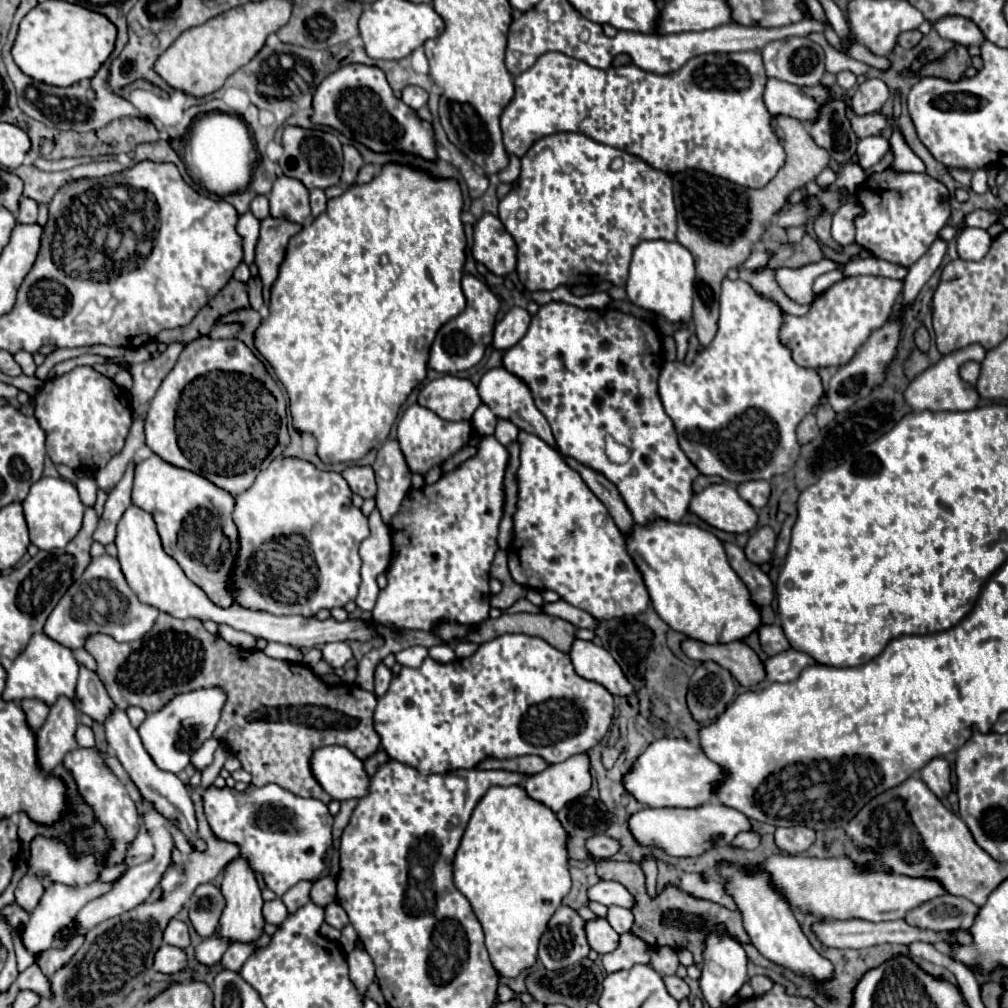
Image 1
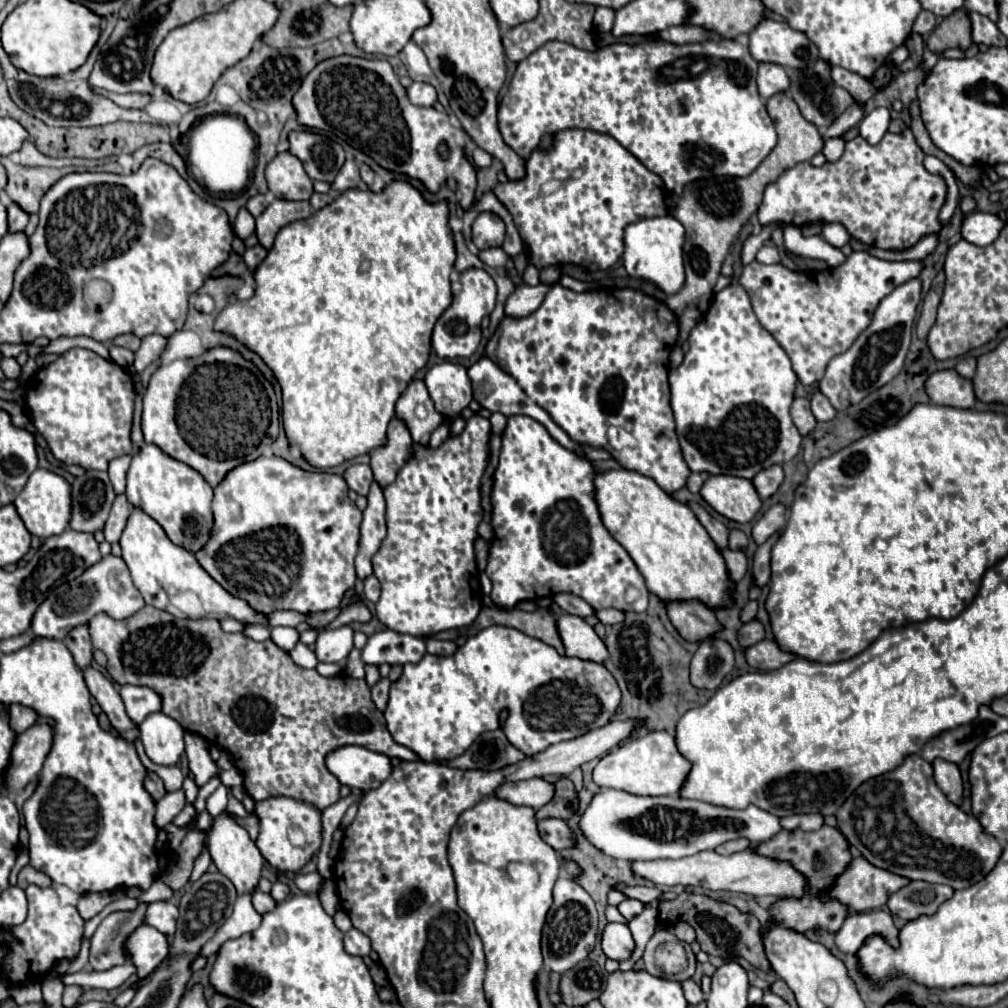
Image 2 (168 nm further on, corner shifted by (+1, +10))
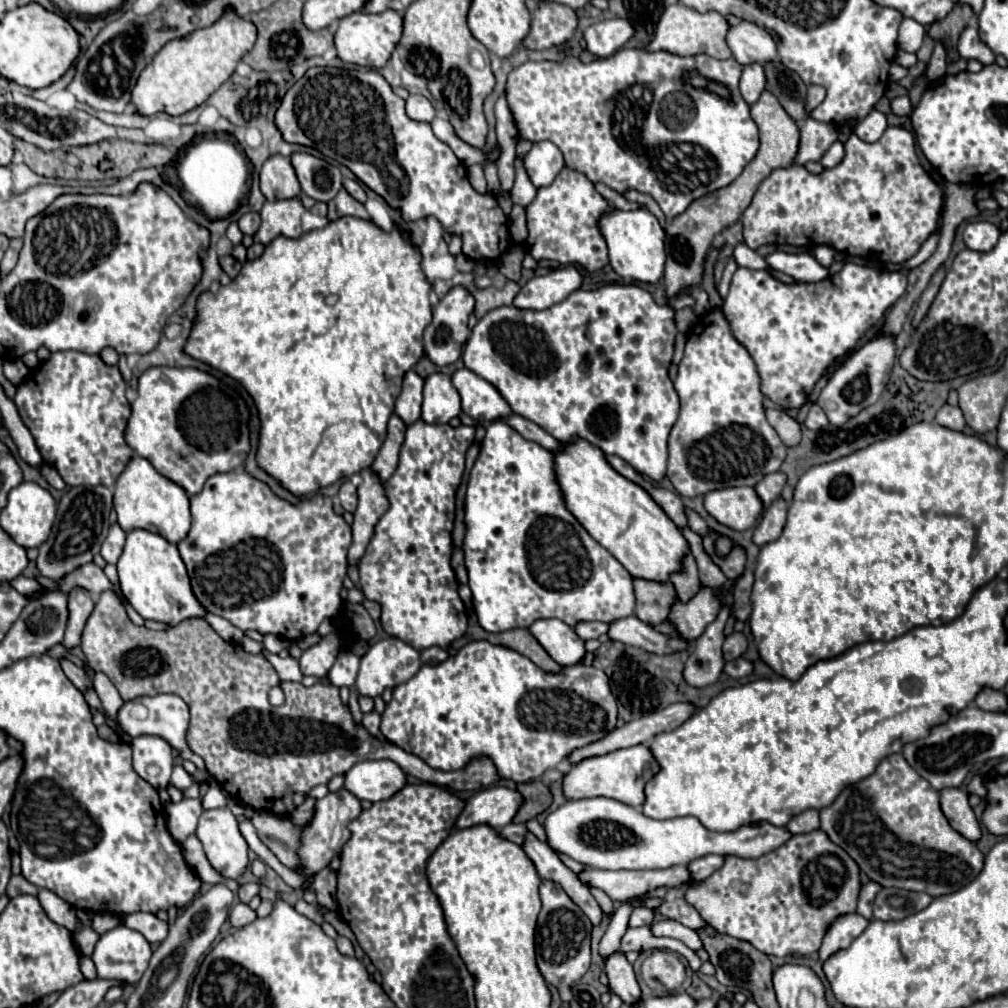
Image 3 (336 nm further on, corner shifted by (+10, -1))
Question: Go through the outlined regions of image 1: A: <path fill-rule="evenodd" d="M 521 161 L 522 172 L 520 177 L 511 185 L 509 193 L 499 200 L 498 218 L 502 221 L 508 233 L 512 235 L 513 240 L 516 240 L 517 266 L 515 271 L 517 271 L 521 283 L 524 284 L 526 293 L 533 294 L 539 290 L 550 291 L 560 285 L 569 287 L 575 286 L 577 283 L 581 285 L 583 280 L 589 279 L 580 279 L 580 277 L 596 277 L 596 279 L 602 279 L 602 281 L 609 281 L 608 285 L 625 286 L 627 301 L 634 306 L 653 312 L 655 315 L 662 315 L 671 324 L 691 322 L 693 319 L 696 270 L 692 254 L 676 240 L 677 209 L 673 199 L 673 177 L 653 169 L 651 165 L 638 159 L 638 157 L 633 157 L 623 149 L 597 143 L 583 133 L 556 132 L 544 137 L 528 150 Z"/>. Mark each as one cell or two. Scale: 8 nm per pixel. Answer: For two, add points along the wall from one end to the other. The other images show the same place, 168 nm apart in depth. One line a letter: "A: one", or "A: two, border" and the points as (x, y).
A: two, border (675, 240), (642, 240), (632, 251), (625, 285)

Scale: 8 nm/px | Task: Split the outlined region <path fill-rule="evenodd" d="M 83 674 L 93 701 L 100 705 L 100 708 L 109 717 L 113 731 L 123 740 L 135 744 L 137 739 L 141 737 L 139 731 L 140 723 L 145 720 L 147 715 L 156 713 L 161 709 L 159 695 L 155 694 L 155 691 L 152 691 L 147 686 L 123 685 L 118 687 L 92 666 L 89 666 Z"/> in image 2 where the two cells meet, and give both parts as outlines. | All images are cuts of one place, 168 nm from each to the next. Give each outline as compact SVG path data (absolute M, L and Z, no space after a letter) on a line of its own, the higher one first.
M89 666L83 674L93 701L100 705L109 717L113 731L123 740L135 744L141 737L139 726L127 715L119 687L92 666Z
M123 685L118 690L125 704L127 715L138 726L147 715L161 709L159 695L147 686Z

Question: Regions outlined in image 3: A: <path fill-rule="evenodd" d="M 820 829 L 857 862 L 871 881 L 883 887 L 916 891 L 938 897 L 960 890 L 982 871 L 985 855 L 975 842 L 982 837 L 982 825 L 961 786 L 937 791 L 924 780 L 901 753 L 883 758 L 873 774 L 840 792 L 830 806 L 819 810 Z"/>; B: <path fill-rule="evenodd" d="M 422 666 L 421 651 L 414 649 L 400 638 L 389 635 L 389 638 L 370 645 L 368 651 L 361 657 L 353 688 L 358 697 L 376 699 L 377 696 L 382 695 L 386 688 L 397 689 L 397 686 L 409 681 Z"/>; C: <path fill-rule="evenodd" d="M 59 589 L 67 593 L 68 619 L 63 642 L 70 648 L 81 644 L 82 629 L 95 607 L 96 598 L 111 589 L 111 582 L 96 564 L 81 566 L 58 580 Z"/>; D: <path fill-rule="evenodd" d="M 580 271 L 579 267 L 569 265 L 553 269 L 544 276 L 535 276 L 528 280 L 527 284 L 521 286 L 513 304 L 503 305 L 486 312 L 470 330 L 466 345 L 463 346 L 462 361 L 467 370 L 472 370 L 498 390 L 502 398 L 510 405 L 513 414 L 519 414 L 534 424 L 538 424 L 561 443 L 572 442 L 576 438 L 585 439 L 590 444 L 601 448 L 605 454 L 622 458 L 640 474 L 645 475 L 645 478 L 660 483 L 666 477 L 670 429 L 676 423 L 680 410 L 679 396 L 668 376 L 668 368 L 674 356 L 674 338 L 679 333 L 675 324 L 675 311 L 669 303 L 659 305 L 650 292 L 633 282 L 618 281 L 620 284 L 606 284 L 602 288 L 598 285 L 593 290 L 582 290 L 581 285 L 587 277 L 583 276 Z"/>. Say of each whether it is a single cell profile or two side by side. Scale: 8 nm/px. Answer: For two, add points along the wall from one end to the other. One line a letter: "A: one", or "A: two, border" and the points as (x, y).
A: two, border (939, 791), (940, 809), (948, 823), (964, 837), (974, 842)
B: one
C: two, border (68, 592), (73, 586), (81, 586), (87, 589), (95, 598)
D: two, border (579, 289), (575, 289), (560, 301), (543, 309), (530, 309), (512, 305)

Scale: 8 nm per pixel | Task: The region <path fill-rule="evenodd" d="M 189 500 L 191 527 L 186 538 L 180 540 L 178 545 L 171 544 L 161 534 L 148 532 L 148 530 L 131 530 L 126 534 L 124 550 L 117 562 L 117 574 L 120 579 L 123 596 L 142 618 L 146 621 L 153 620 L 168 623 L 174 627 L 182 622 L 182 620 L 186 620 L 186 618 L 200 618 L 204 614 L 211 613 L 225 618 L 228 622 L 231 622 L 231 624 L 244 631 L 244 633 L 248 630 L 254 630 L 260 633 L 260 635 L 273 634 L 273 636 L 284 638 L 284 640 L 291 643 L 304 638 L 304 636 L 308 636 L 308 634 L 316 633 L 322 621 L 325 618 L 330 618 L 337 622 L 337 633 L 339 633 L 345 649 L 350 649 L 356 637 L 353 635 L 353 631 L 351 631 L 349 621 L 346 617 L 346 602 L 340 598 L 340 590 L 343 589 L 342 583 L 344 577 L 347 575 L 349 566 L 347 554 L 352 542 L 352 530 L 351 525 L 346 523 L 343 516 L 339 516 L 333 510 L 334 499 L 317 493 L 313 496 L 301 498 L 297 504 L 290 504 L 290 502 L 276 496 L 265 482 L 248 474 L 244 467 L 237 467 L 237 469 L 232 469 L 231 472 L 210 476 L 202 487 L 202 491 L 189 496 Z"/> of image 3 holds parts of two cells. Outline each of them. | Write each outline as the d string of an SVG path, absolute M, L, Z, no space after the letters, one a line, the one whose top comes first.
M237 467L237 469L232 469L231 472L213 474L210 476L202 487L202 491L193 496L189 496L189 500L191 527L186 538L178 542L177 548L184 561L184 565L186 565L193 594L206 613L216 614L216 616L225 618L228 622L231 622L231 624L234 624L234 626L244 631L244 633L248 630L254 630L260 633L260 635L273 634L273 636L284 638L284 640L291 643L300 640L300 638L304 638L304 636L308 636L308 634L316 633L322 621L324 621L325 618L330 618L337 622L337 633L339 633L345 649L350 649L356 637L353 635L353 631L351 631L349 621L346 617L346 602L340 598L340 590L343 589L342 583L344 577L347 575L346 573L349 566L347 554L352 542L352 530L351 525L346 523L343 516L339 516L333 510L334 499L317 493L313 496L301 498L297 504L290 504L290 502L276 496L265 482L248 474L244 467Z
M142 529L127 532L117 569L123 596L146 621L164 622L174 627L186 618L200 618L207 614L193 594L177 545L168 542L161 534Z

